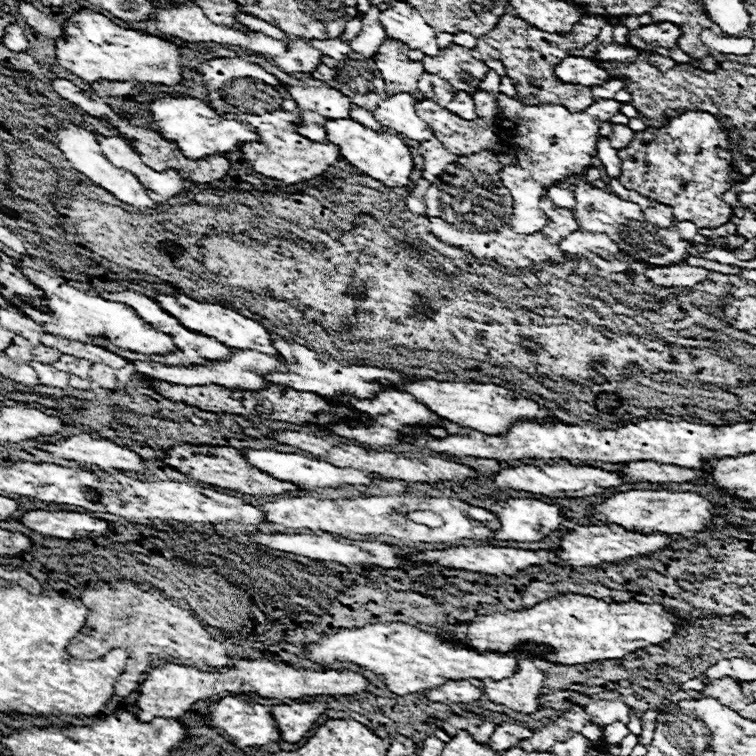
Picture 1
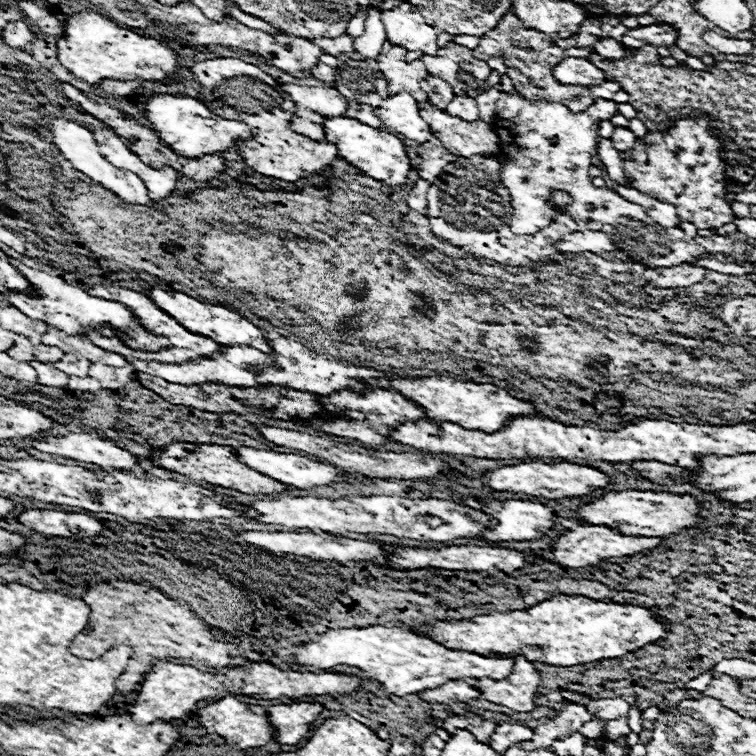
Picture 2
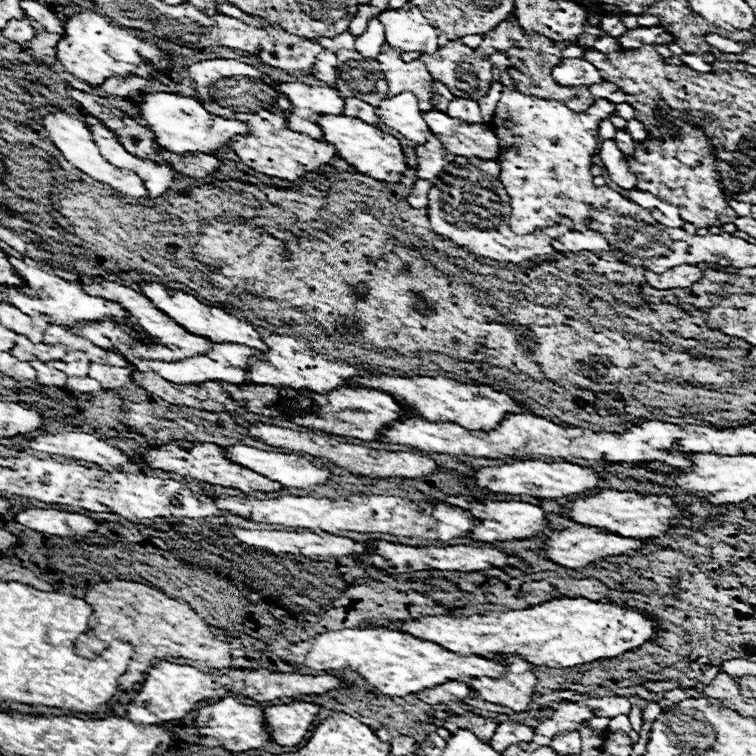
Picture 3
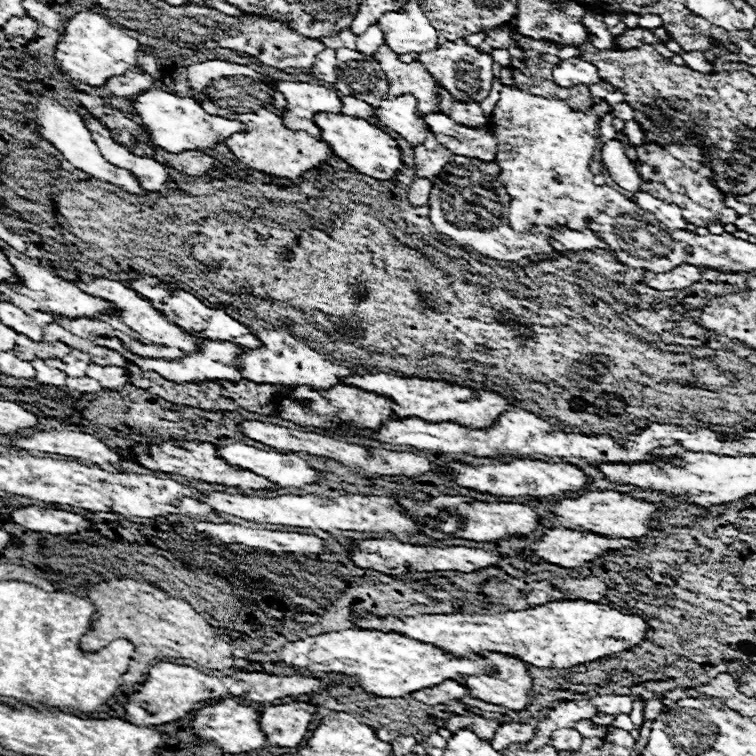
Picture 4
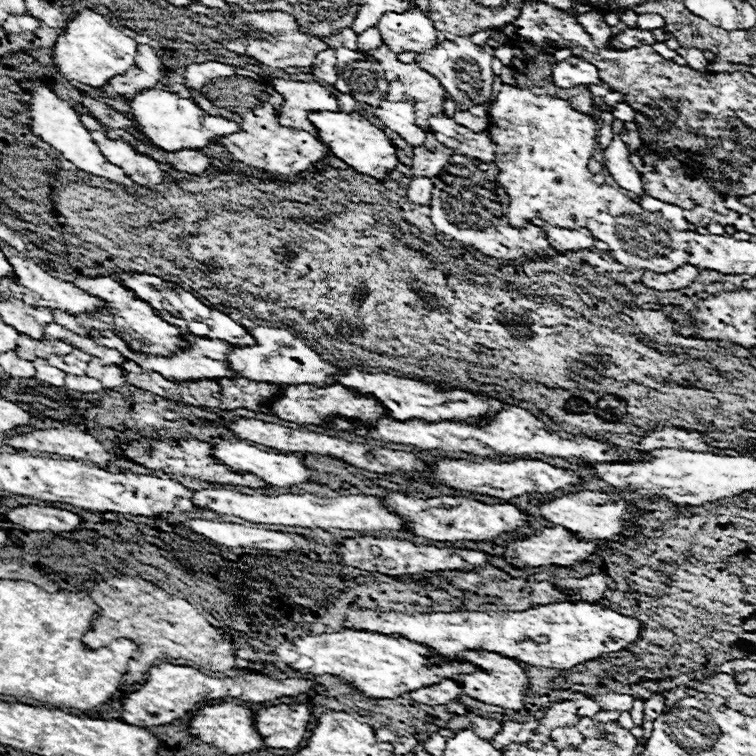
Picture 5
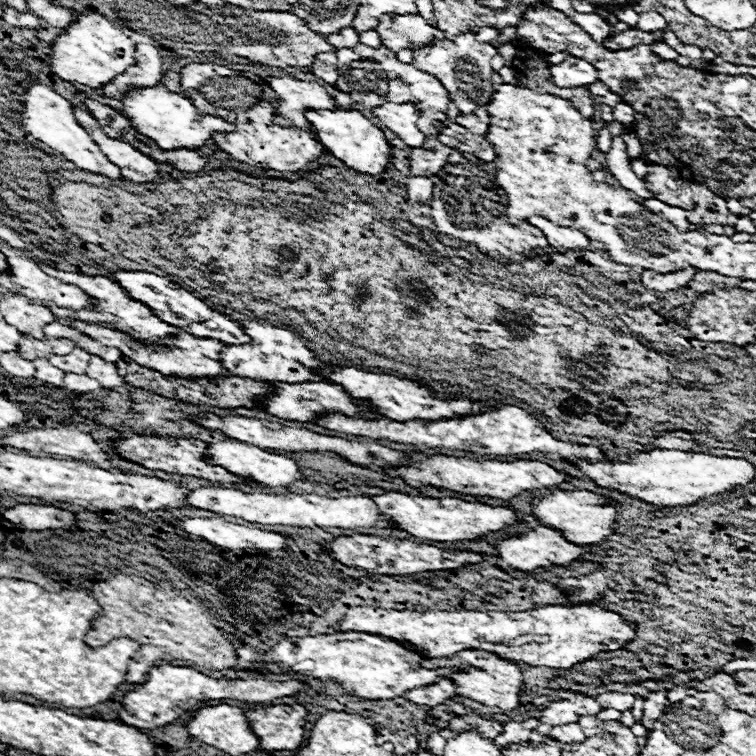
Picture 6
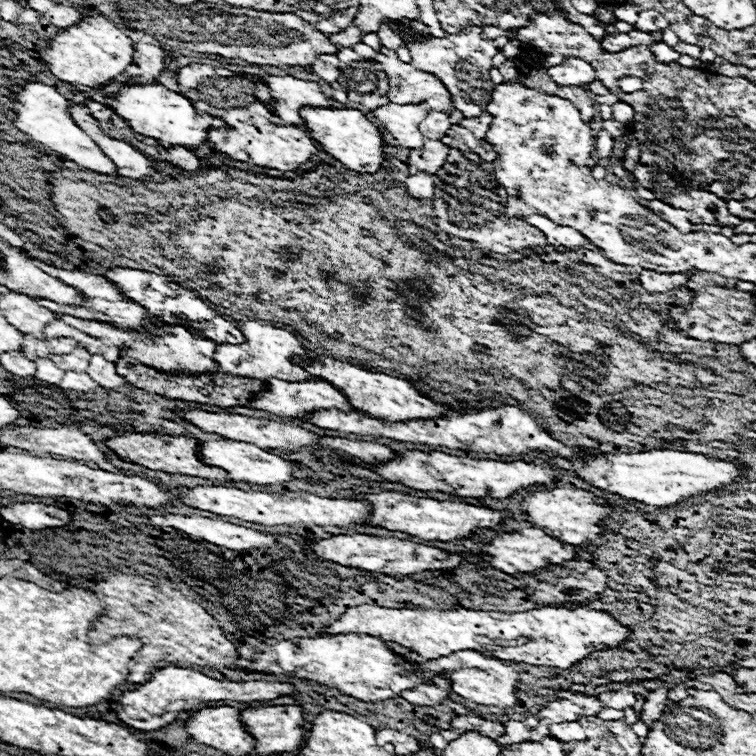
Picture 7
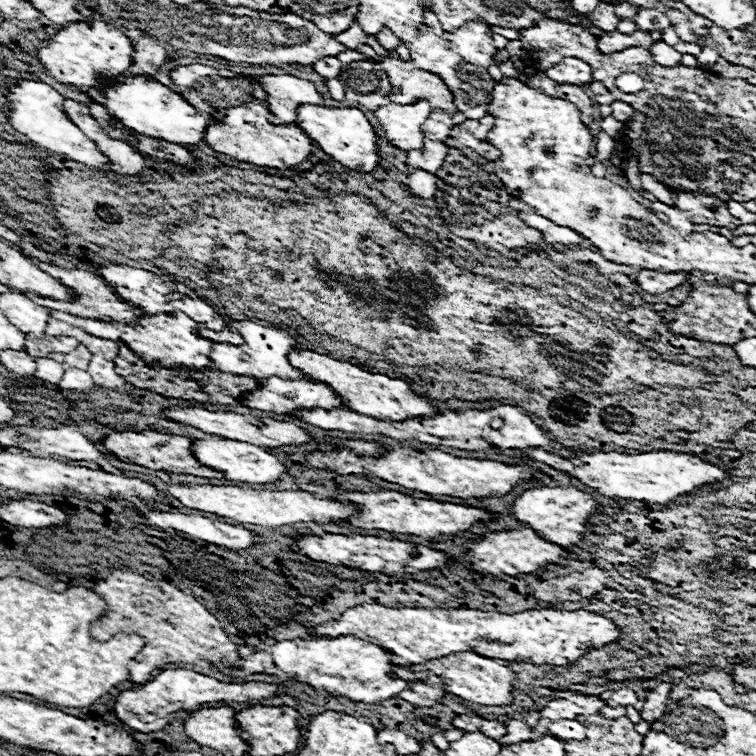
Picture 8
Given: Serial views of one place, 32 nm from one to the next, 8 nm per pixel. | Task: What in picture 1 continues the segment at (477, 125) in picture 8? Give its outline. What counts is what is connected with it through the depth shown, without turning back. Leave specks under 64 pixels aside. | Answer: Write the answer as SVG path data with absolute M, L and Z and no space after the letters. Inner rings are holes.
M458 92L458 94L454 96L454 100L452 100L446 108L448 108L452 114L462 116L464 120L476 120L476 118L478 118L474 100L472 100L472 96L468 96L466 92Z

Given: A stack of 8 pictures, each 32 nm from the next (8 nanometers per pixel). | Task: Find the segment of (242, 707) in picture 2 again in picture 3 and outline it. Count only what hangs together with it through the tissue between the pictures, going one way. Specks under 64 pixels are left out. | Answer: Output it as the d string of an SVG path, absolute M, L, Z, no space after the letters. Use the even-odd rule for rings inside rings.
M224 698L218 704L210 704L206 708L198 710L196 716L196 730L200 736L212 736L230 752L246 752L262 748L268 742L268 732L264 730L262 720L262 708L256 706L244 706L236 702L234 698Z

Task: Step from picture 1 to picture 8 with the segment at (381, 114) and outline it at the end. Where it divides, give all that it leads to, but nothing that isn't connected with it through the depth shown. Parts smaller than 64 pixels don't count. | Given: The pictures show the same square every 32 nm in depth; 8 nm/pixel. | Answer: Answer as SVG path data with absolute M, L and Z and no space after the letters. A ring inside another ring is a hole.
M418 100L414 104L394 104L378 108L376 118L386 134L386 140L400 150L420 150L424 132L422 124L430 114L430 104Z

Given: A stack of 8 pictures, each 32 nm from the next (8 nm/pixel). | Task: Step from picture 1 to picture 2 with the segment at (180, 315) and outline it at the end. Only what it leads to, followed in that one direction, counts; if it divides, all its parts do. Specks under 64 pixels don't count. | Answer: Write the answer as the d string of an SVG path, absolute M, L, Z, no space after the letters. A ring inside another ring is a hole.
M154 286L150 292L148 292L148 298L160 308L164 310L168 316L172 316L180 326L184 326L188 332L194 332L194 334L200 334L200 336L208 336L212 338L214 342L218 344L240 344L240 346L250 346L250 348L256 348L260 352L272 352L272 348L268 346L266 338L262 336L260 328L254 326L250 320L246 320L244 316L224 308L224 306L212 306L212 304L202 304L198 302L196 298L184 294L184 292L176 292L176 290L162 290L160 286Z

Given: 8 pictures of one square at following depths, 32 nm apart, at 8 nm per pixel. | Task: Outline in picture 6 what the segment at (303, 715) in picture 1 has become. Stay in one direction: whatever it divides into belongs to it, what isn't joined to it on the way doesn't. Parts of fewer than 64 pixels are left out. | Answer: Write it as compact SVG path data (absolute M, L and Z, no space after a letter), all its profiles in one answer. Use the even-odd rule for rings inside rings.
M300 704L286 706L266 706L258 710L248 710L246 720L250 730L256 732L260 752L274 750L296 750L304 740L304 724L306 724L306 708Z

